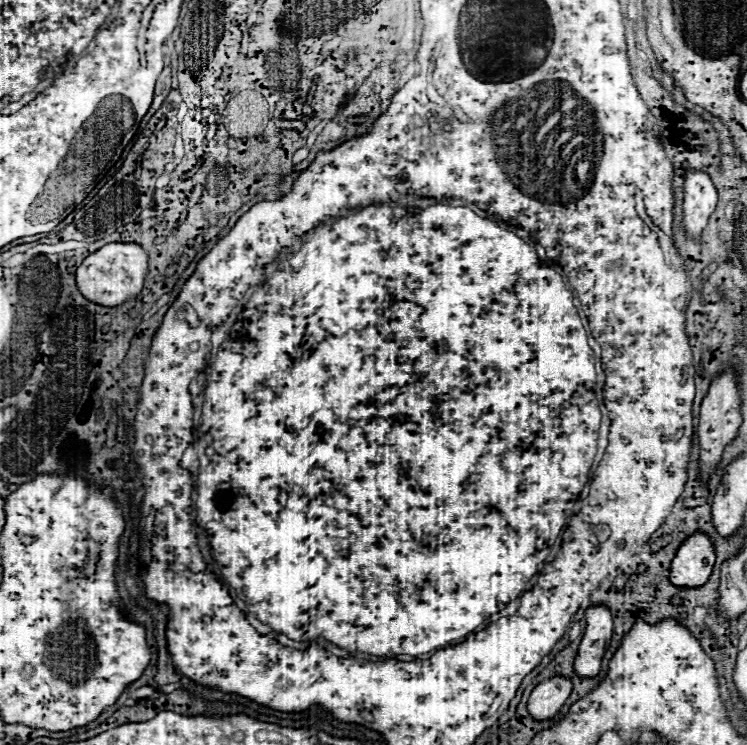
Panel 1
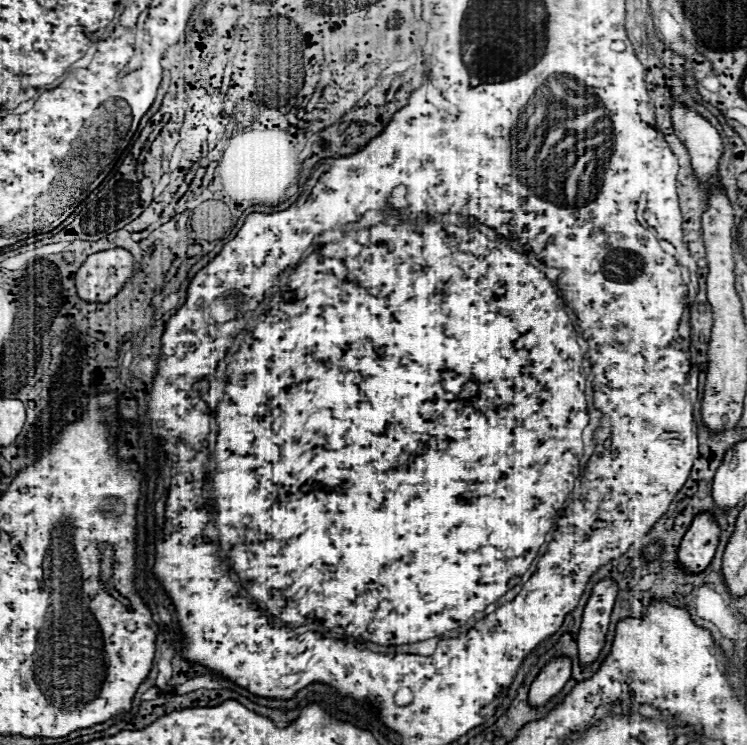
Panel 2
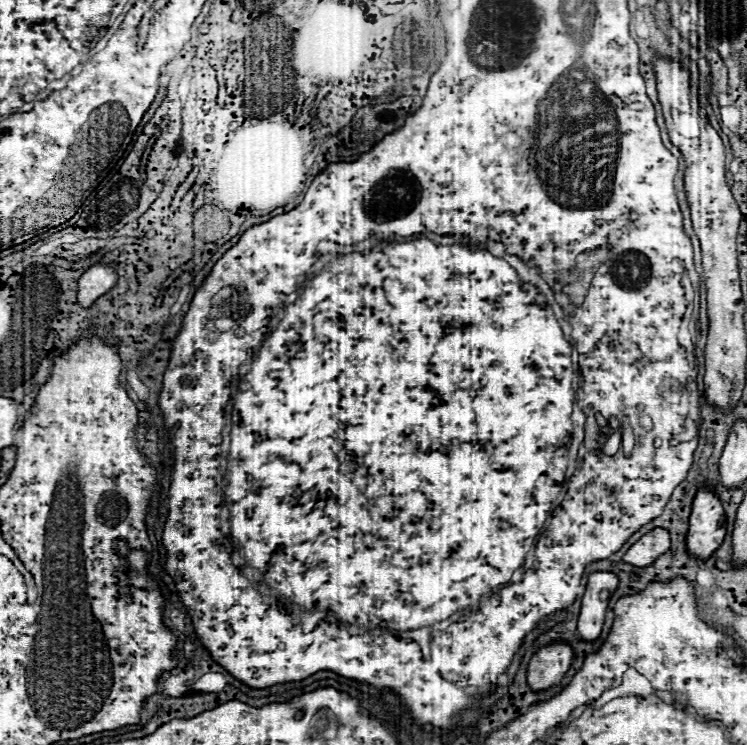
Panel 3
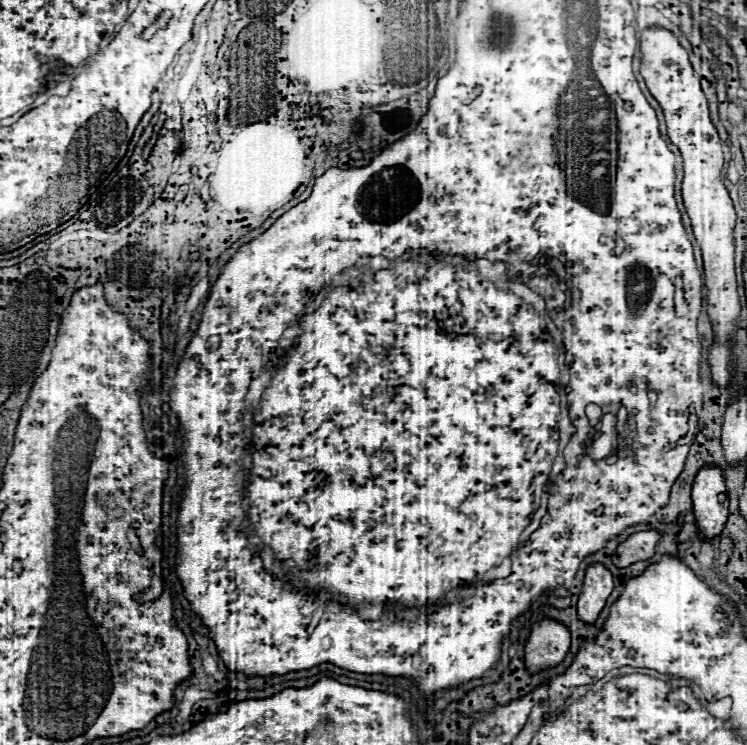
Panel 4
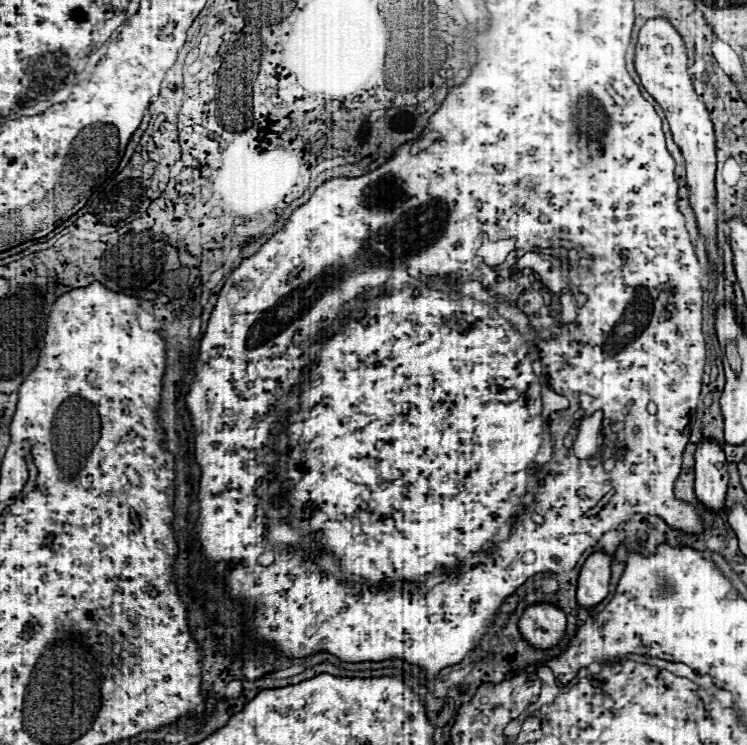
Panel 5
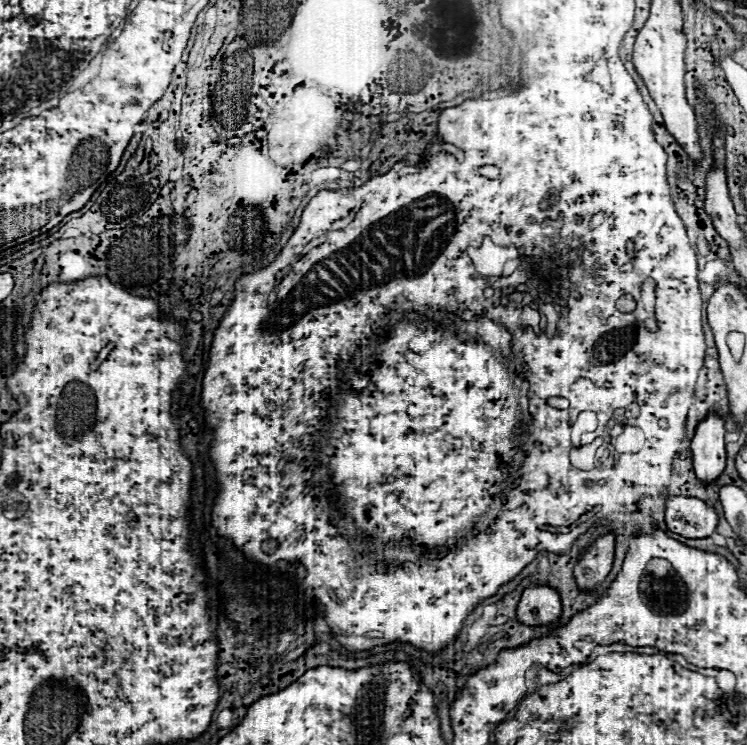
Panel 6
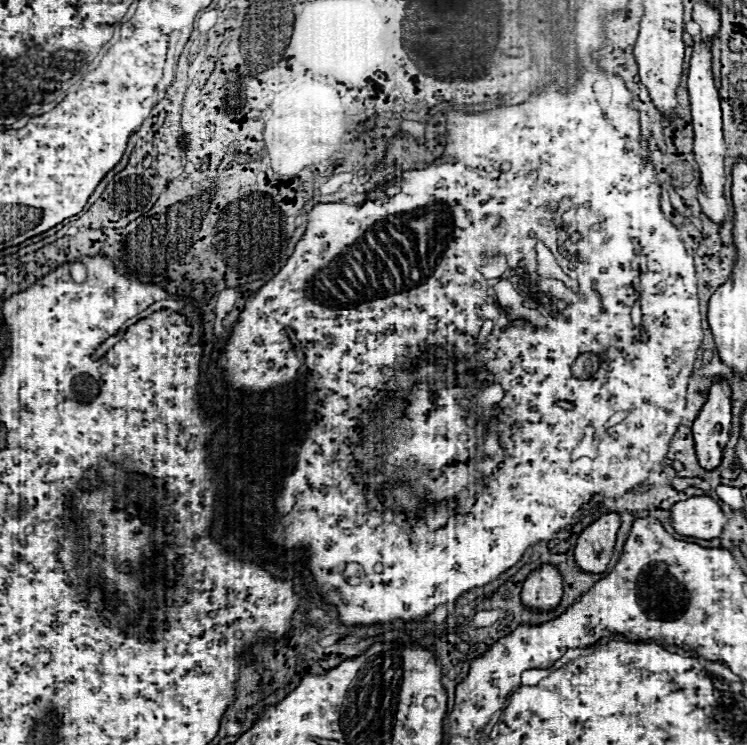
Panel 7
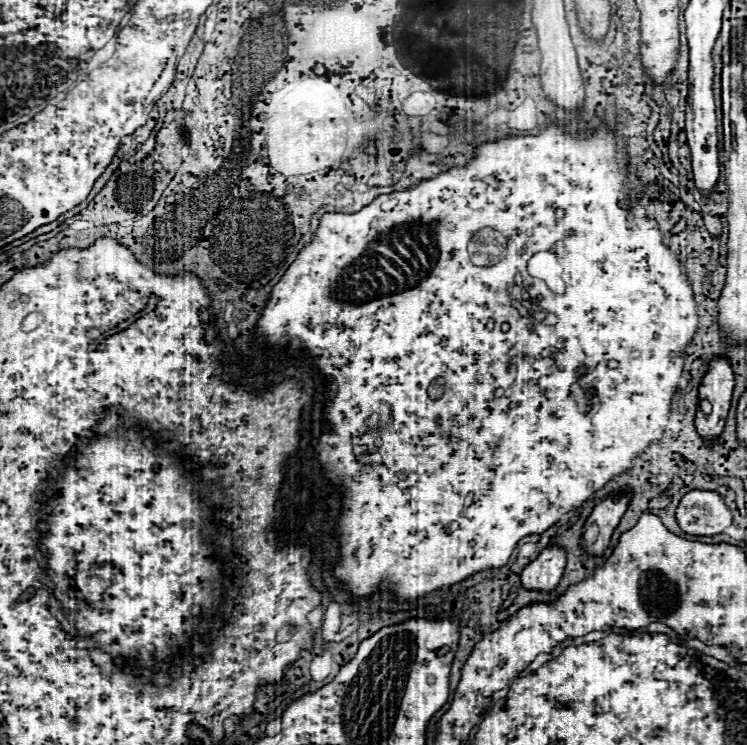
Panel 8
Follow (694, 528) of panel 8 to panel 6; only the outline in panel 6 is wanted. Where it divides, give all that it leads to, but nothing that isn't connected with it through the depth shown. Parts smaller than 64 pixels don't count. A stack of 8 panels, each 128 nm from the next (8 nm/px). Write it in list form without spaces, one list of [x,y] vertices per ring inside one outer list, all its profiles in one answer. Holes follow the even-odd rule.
[[[668,496],[666,524],[674,534],[684,538],[710,538],[718,526],[718,514],[698,498]]]

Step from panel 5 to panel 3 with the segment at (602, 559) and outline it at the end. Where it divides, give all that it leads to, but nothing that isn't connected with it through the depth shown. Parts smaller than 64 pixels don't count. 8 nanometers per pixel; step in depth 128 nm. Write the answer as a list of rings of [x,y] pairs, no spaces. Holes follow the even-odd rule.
[[[612,572],[588,574],[588,586],[578,616],[578,632],[584,642],[594,642],[600,636],[604,624],[604,612],[616,586],[618,586],[618,576]]]

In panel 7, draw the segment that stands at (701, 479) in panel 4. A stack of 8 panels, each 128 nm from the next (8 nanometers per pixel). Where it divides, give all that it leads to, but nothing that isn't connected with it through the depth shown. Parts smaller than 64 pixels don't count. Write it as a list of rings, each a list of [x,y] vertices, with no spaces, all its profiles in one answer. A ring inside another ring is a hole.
[[[716,378],[692,426],[696,454],[702,468],[712,470],[720,464],[722,448],[728,442],[728,428],[730,428],[730,386],[728,380]]]

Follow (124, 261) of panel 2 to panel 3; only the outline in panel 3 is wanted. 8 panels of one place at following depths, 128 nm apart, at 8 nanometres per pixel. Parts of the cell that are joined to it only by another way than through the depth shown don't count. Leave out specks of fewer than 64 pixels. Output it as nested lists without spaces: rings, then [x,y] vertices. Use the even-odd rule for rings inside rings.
[[[94,264],[78,280],[78,304],[82,308],[90,308],[102,294],[106,294],[116,284],[116,280],[118,276],[112,268],[104,264]]]

